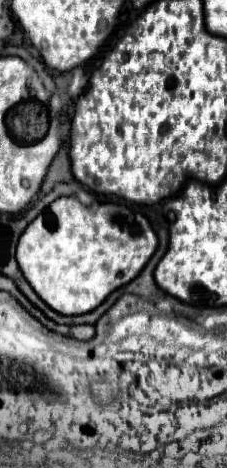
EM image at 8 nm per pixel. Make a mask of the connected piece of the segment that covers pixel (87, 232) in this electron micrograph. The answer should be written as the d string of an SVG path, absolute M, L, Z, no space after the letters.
M62 197L42 211L30 227L26 227L16 247L16 259L26 281L46 301L46 305L62 315L82 315L94 311L112 291L136 279L154 255L156 247L158 235L142 213L120 203L96 201L92 205L82 205L76 197Z

